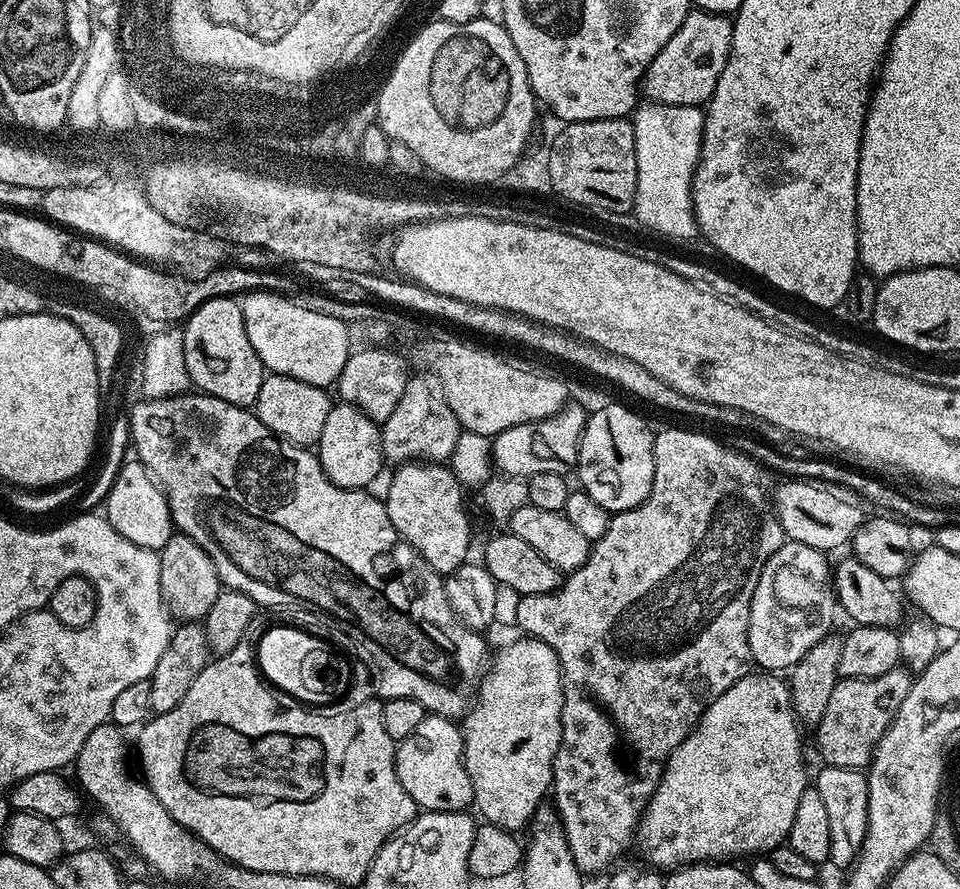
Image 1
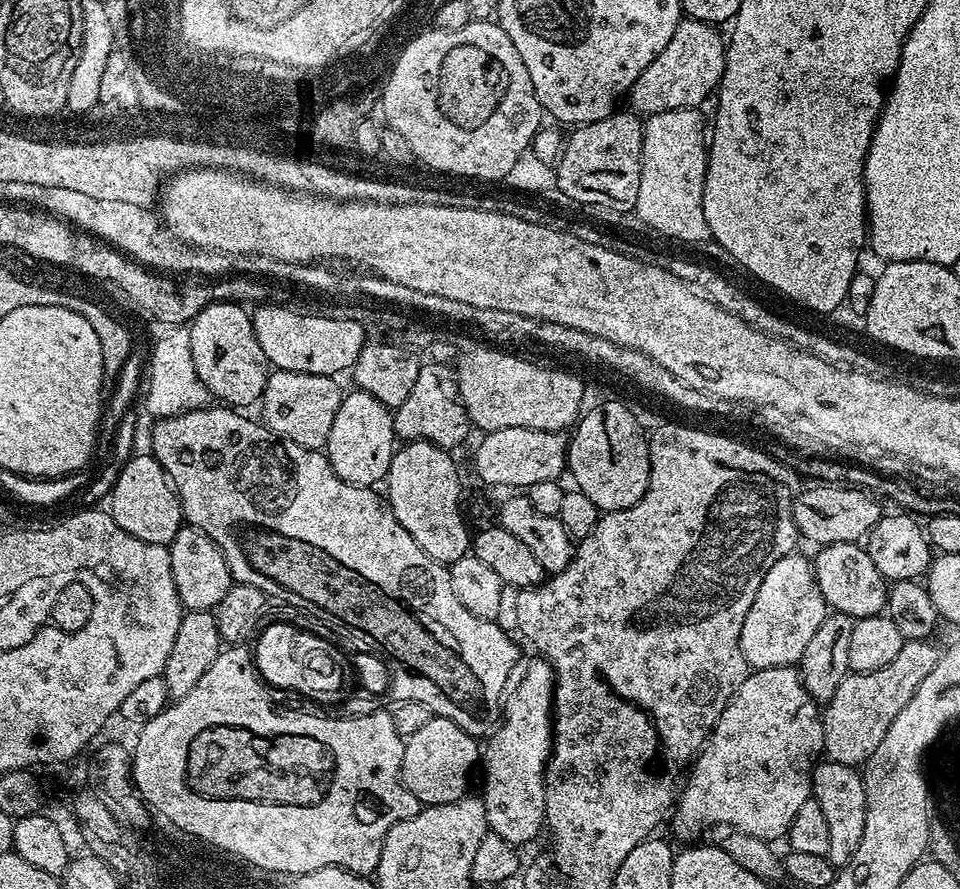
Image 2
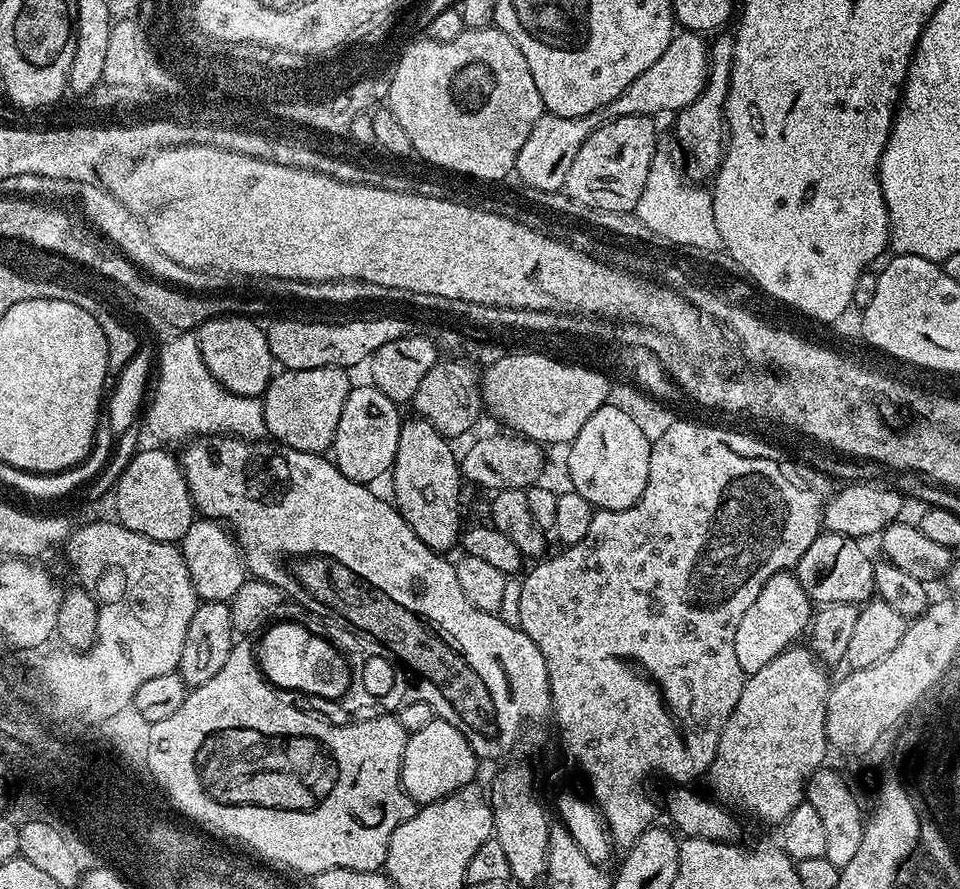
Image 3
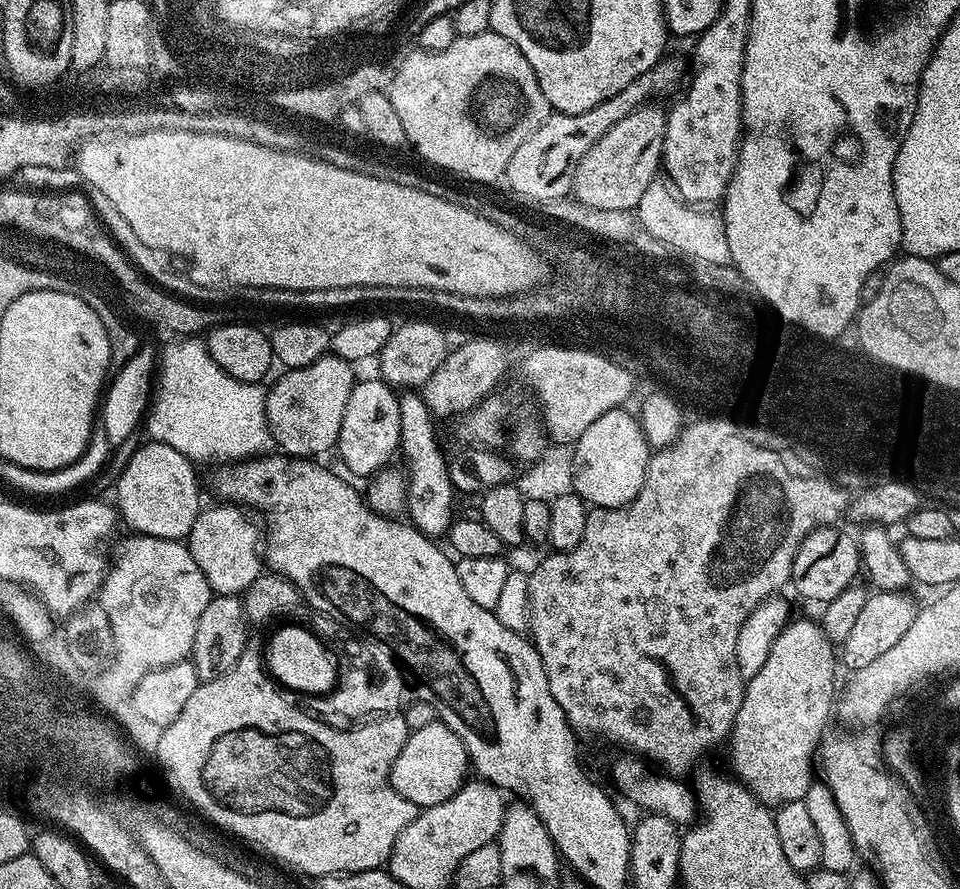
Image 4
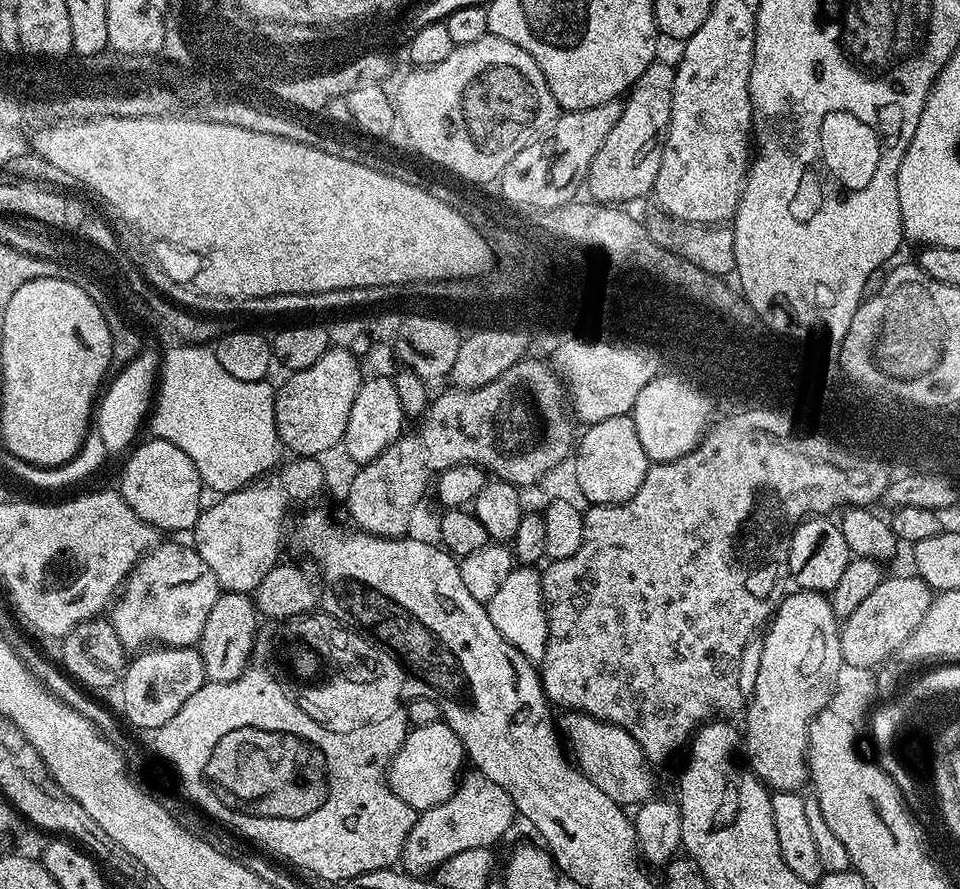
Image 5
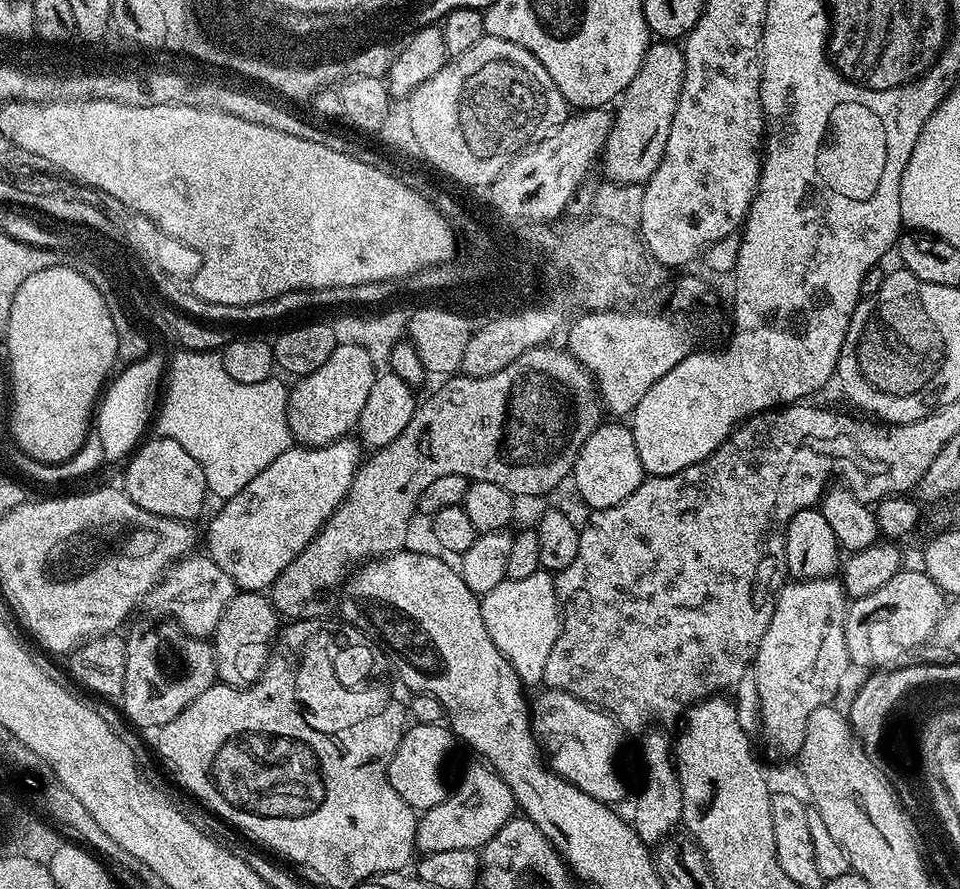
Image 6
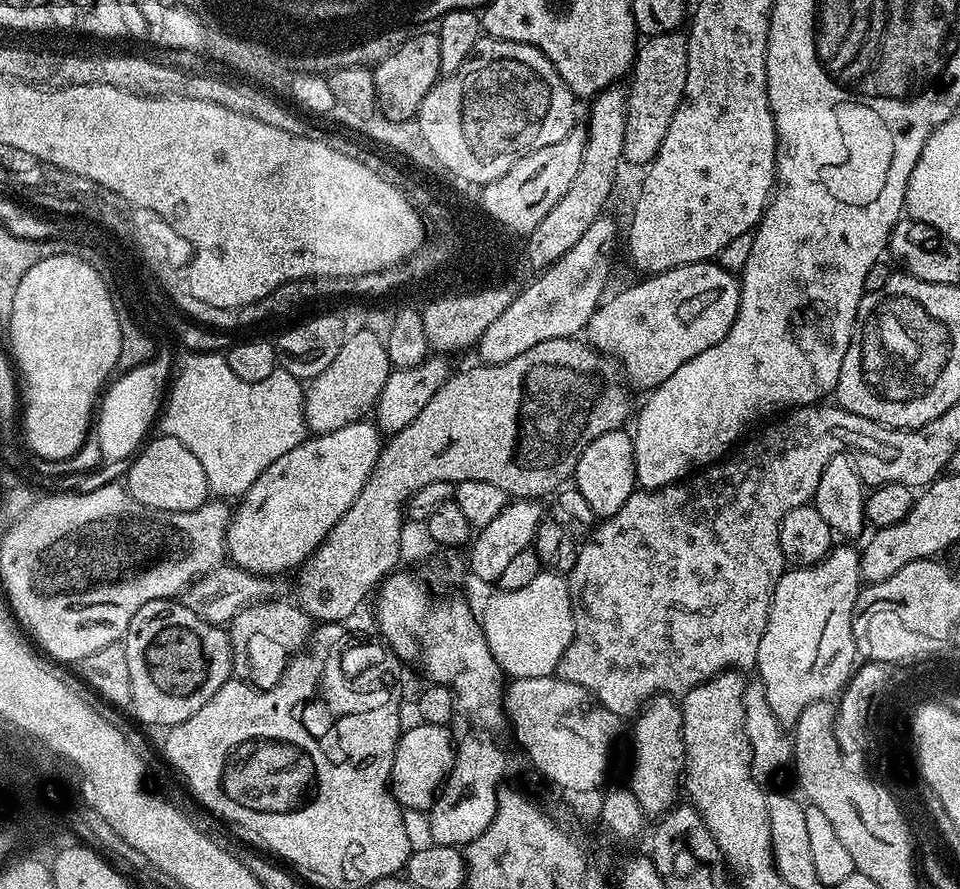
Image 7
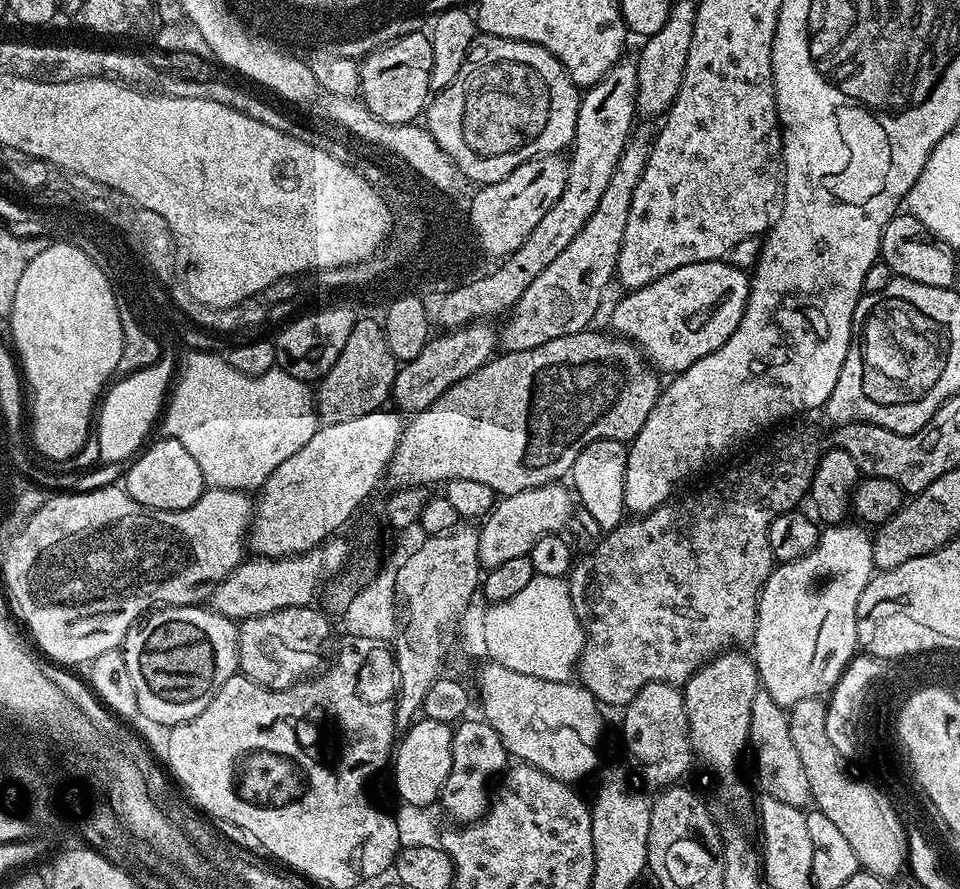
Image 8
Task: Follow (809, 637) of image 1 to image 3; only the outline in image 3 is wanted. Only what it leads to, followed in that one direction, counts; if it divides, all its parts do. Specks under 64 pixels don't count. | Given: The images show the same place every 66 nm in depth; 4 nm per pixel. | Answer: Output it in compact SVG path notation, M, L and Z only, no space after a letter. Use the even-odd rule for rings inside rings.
M785 570L774 574L766 586L762 586L762 594L754 598L750 610L742 614L742 622L738 622L738 630L734 634L734 654L738 654L738 666L746 674L762 670L766 662L778 658L787 648L793 647L800 635L809 631L814 615L814 601L806 594L791 571Z

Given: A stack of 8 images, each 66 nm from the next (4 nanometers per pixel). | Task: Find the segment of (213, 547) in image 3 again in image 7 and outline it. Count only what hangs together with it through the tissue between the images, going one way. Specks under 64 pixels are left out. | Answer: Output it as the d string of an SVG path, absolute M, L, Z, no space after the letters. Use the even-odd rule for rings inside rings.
M361 422L342 426L342 430L309 435L290 454L282 454L278 462L270 462L262 474L239 497L240 504L231 513L228 533L224 539L226 556L237 568L245 568L259 576L279 577L279 572L299 569L300 565L315 552L316 548L334 530L338 518L354 506L354 498L362 494L366 478L374 470L380 457L382 432L375 423Z

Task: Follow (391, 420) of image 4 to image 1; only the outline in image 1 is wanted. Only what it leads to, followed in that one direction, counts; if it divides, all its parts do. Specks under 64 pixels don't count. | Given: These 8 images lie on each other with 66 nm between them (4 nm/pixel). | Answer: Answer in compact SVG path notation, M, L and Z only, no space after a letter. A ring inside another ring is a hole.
M338 402L326 416L325 425L322 426L322 434L319 435L319 442L315 445L314 451L320 457L320 465L339 488L367 489L368 484L376 480L380 467L385 467L384 451L382 450L381 427L377 421L362 414L352 404Z

